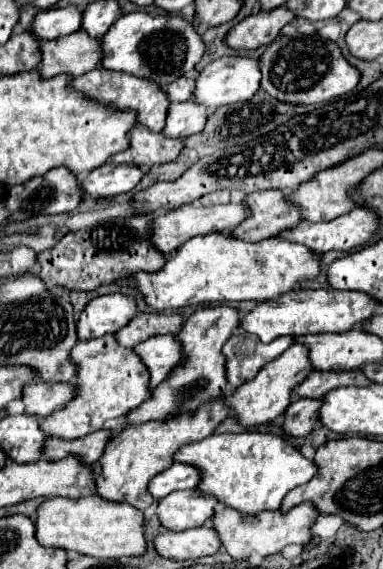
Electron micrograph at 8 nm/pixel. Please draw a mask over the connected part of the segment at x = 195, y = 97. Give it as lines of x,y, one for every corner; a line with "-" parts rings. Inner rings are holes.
231,55
231,57
221,57
213,63
209,63
195,79
195,91
191,95
191,101
197,105
205,105
209,109
217,109
221,105
231,105
239,101
247,101
255,95
259,89
261,81
261,71
255,59
247,59
241,55

